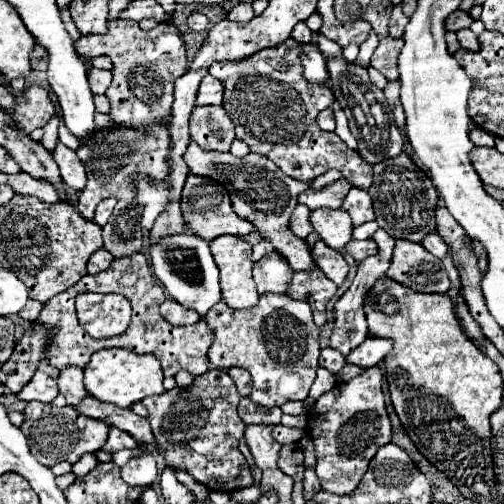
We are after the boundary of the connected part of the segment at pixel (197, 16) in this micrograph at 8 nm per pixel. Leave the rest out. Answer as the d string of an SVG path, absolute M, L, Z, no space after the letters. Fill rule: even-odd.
M194 11L194 13L188 17L188 27L190 27L192 31L202 31L202 29L206 29L206 25L208 25L208 19L206 19L206 15L200 13L200 11Z

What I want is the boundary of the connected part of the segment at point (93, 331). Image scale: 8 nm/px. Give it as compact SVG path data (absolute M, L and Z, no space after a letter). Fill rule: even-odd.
M92 295L92 313L88 313L86 319L80 319L84 331L98 339L124 333L132 319L130 301L124 295L104 295L104 299L100 301L94 297L98 295ZM98 305L102 307L102 311L94 311Z

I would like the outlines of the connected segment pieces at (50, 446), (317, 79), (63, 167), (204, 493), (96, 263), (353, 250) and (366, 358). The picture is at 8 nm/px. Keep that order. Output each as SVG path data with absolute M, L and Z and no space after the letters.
M32 401L24 409L24 423L22 423L22 433L28 437L28 447L30 453L36 457L46 467L52 467L60 461L76 463L84 453L96 453L108 437L108 425L102 421L92 421L90 417L80 415L74 407L54 407L48 403L38 403Z
M308 43L308 45L300 45L300 59L302 59L302 67L304 67L304 77L312 83L320 83L320 85L328 85L328 69L326 69L326 57L322 55L322 51L318 49L318 45Z
M62 143L56 145L52 155L54 155L54 161L60 167L60 175L62 175L64 183L68 187L72 187L74 191L84 189L84 185L86 185L86 171L84 171L84 165L78 159L78 155L72 149L68 149L66 145L62 145Z
M176 471L178 473L178 481L180 483L184 483L194 495L196 495L196 501L204 501L206 497L208 497L208 489L204 487L204 485L200 485L192 475L188 475L188 473L184 473L184 471Z
M98 249L88 261L88 273L90 275L102 273L104 269L108 269L108 265L112 265L112 261L114 261L114 257L106 249Z
M352 239L352 241L346 245L346 251L360 263L360 261L364 261L366 257L374 255L374 253L378 251L378 247L376 247L374 239L366 239L366 241L354 241L354 239Z
M368 335L366 339L364 339L364 343L360 343L348 357L346 357L346 361L348 363L354 363L354 365L358 365L358 367L374 367L374 365L378 365L384 357L386 357L386 353L392 349L392 341L390 339L382 339L382 337L372 337L372 335Z

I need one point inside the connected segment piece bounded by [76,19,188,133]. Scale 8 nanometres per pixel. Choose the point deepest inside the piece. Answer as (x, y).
(146, 63)

